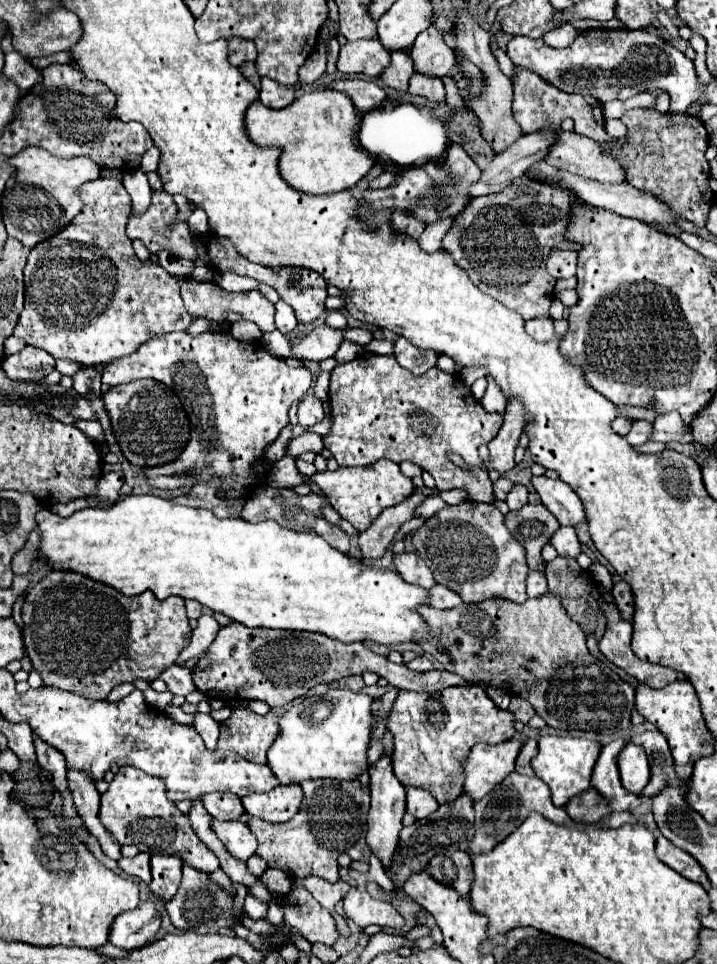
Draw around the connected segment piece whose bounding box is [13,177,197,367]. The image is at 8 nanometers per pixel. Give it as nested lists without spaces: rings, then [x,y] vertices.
[[[101,177],[101,179],[95,179],[95,181],[87,183],[87,185],[81,185],[79,191],[81,191],[81,197],[83,197],[83,203],[85,203],[79,217],[75,217],[75,221],[71,225],[67,225],[63,231],[59,231],[51,239],[37,243],[31,249],[29,257],[27,257],[27,263],[25,263],[25,269],[23,269],[23,275],[25,275],[25,307],[23,307],[21,315],[19,315],[19,323],[17,323],[15,331],[13,331],[13,335],[23,339],[27,345],[33,345],[37,349],[47,351],[55,359],[69,359],[69,361],[81,363],[85,367],[95,367],[99,363],[107,363],[107,361],[113,361],[113,359],[135,353],[145,341],[149,341],[153,337],[161,337],[161,335],[171,333],[171,331],[187,329],[197,317],[189,315],[187,309],[183,307],[183,301],[179,297],[179,283],[171,273],[167,273],[159,263],[145,265],[143,261],[137,259],[137,255],[135,255],[135,251],[131,247],[131,239],[125,235],[125,223],[127,223],[127,219],[131,215],[131,197],[129,197],[127,189],[123,187],[123,183],[117,181],[117,179]]]

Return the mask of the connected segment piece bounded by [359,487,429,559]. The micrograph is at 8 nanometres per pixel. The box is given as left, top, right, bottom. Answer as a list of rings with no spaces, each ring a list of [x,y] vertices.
[[[417,487],[405,501],[383,509],[383,513],[375,519],[375,523],[359,533],[359,547],[365,559],[379,559],[385,553],[385,549],[389,547],[401,525],[413,519],[417,507],[429,497],[425,491],[427,487]]]

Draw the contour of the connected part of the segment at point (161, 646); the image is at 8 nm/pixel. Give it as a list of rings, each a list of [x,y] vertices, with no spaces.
[[[51,571],[27,595],[21,609],[23,615],[23,641],[29,651],[33,669],[49,687],[75,691],[87,699],[105,699],[109,691],[121,683],[135,679],[155,681],[159,673],[171,667],[179,653],[189,645],[191,627],[187,623],[185,603],[181,597],[157,599],[151,591],[137,597],[127,597],[117,589],[93,581],[81,573]]]

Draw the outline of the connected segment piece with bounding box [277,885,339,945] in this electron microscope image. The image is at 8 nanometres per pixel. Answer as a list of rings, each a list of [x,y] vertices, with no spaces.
[[[291,885],[291,891],[277,897],[277,901],[285,911],[283,921],[297,929],[309,943],[333,945],[339,939],[339,929],[331,913],[303,885]]]

